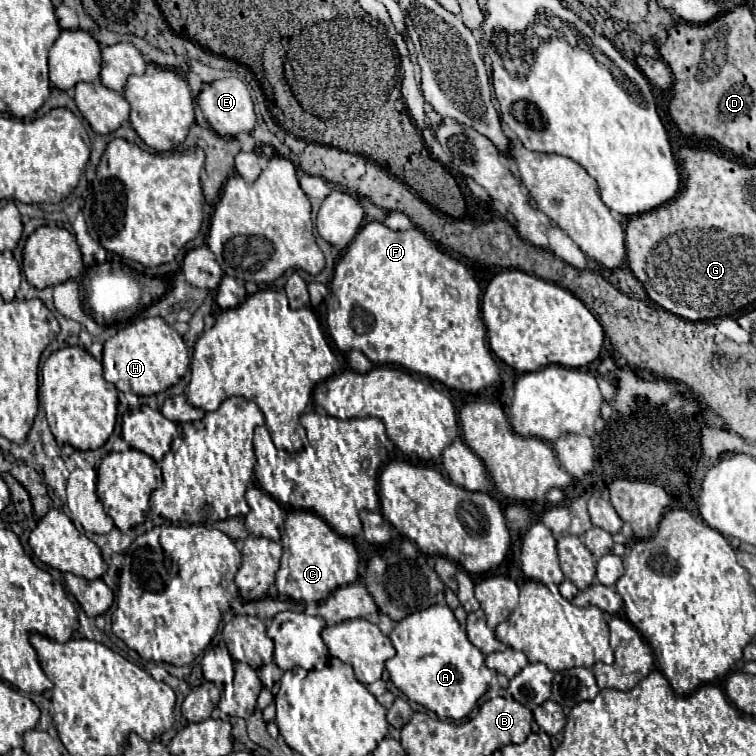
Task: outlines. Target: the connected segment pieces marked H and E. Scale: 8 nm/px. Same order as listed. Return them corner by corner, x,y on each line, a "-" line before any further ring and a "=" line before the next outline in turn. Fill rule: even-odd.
144,317
138,321
128,323
122,327
114,337
110,337
104,343
104,379
112,385
116,385
120,391
134,391
136,395
156,395
160,391
166,391
168,387
176,385
190,366
190,352
187,345
184,345
182,337
174,327
170,327
164,319
160,317
=
238,77
218,79
206,85
198,93
196,105
204,113
208,125
222,137
250,133
256,125
250,91

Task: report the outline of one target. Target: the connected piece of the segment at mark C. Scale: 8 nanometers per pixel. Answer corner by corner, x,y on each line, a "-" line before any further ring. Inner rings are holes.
294,511
286,517
282,535
284,555
276,573
276,589
282,597
294,601
322,601
334,589
350,585
358,579
358,551
346,539
340,537
324,519
310,511

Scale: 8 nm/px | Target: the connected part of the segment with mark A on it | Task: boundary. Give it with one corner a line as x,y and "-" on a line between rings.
432,605
424,611
412,613
396,623
394,631
390,633
392,645
396,649
396,655
386,661
386,671
390,673
390,681
410,699
418,705
426,707
428,711
436,713
440,719
464,719
474,709
476,701
488,691
488,685
492,681
492,671
484,663
484,653
476,649
468,637
466,631
456,621
454,613
448,605

